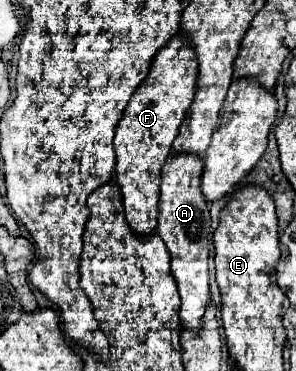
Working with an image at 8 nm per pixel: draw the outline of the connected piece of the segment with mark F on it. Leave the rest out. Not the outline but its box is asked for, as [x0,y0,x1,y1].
[114,35,198,235]

